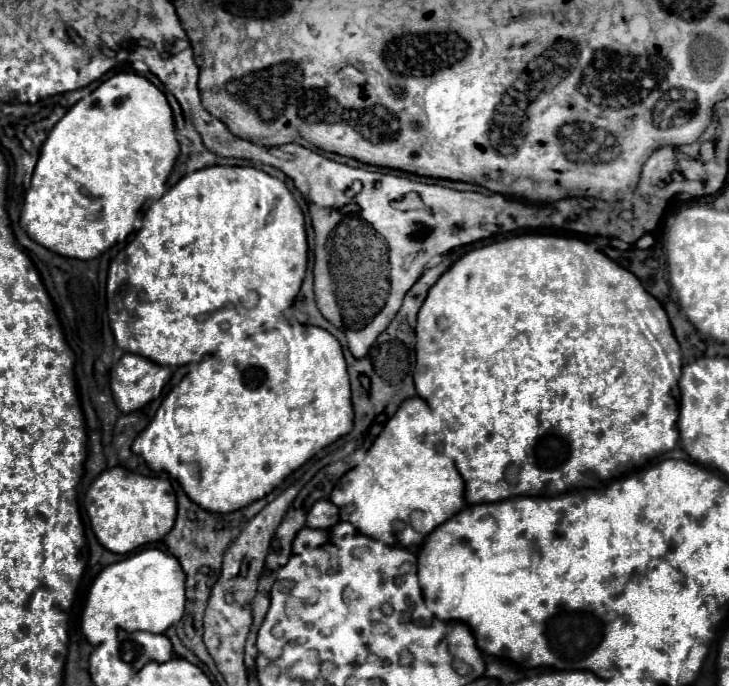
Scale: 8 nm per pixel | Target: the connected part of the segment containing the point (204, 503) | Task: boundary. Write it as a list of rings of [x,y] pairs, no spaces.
[[[287,325],[283,329],[265,329],[255,335],[247,335],[235,341],[227,341],[217,347],[217,351],[209,357],[205,357],[191,373],[187,373],[177,387],[171,389],[171,393],[163,399],[155,419],[149,423],[149,427],[135,439],[133,451],[145,459],[149,469],[153,471],[167,471],[173,479],[179,481],[181,489],[189,495],[191,501],[201,505],[207,511],[215,513],[231,513],[239,511],[241,507],[247,507],[265,495],[269,495],[273,489],[277,489],[293,471],[297,471],[301,465],[305,465],[311,457],[315,457],[321,449],[337,441],[339,437],[347,435],[353,429],[353,405],[351,405],[351,385],[347,369],[343,373],[343,351],[339,341],[325,329],[313,327],[313,325]]]

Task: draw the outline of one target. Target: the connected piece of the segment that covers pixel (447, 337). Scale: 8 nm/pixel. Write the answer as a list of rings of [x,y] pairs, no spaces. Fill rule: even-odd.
[[[519,235],[465,253],[429,289],[429,295],[417,315],[415,338],[415,396],[425,399],[425,405],[437,403],[437,411],[430,405],[429,409],[435,417],[445,421],[445,437],[453,449],[455,467],[465,481],[465,501],[469,505],[497,503],[507,501],[509,497],[557,497],[575,489],[605,489],[605,485],[625,475],[629,467],[643,465],[645,461],[671,451],[679,441],[677,381],[681,377],[681,349],[669,317],[663,305],[643,289],[641,281],[633,273],[619,267],[607,255],[581,239],[559,235]],[[509,465],[517,469],[513,479],[505,473]]]

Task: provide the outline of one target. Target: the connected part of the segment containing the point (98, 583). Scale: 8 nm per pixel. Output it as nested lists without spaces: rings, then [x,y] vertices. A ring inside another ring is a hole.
[[[143,549],[101,571],[87,597],[81,631],[91,645],[113,639],[119,631],[165,633],[183,617],[183,609],[185,573],[179,561],[159,549]]]

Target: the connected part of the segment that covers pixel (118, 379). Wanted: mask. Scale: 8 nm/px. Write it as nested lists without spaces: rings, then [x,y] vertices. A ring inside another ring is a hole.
[[[123,355],[111,377],[111,391],[117,407],[123,413],[141,409],[161,395],[169,375],[167,367],[161,367],[141,355]]]

